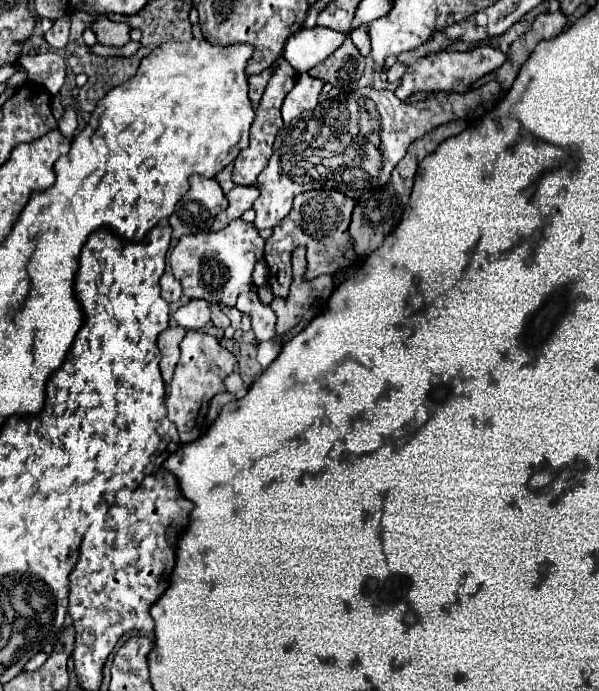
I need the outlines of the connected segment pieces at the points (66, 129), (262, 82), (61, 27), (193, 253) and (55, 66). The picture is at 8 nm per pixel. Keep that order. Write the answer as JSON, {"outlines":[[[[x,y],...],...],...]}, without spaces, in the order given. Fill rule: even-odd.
{"outlines":[[[[66,109],[64,117],[58,121],[58,129],[60,129],[60,133],[62,133],[64,137],[72,139],[76,127],[78,127],[78,123],[76,123],[76,111],[74,111],[74,109]]],[[[266,69],[266,71],[262,71],[260,75],[248,77],[248,95],[250,95],[250,101],[252,101],[254,107],[258,105],[262,93],[264,93],[264,87],[266,87],[266,83],[268,83],[268,79],[270,79],[270,75],[272,75],[272,69]]],[[[69,16],[54,20],[53,27],[43,35],[43,39],[54,49],[63,50],[69,41]]],[[[236,219],[226,229],[216,233],[184,235],[172,249],[170,265],[188,299],[204,299],[208,303],[224,303],[232,307],[236,305],[238,293],[252,289],[250,275],[256,259],[260,259],[262,253],[264,239],[258,235],[258,229],[244,219]]],[[[42,53],[34,57],[22,57],[20,65],[28,71],[28,79],[40,83],[50,95],[58,95],[66,79],[66,61],[58,53]]]]}

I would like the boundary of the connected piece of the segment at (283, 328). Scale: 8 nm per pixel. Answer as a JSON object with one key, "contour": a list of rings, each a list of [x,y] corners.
{"contour":[[[298,247],[292,253],[292,265],[294,265],[294,281],[292,281],[288,297],[286,299],[276,297],[270,305],[278,317],[276,335],[286,335],[300,321],[310,321],[314,317],[314,313],[318,313],[318,305],[320,305],[320,311],[324,309],[328,291],[330,291],[330,295],[334,291],[330,275],[322,275],[312,281],[304,277],[306,251],[302,247]]]}

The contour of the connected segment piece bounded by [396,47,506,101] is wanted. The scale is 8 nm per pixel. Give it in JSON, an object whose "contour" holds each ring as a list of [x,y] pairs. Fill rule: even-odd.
{"contour":[[[476,47],[472,51],[452,51],[450,49],[450,51],[428,53],[408,67],[408,71],[404,73],[404,77],[396,89],[396,97],[400,101],[406,101],[412,93],[418,93],[418,91],[422,91],[422,93],[434,93],[434,91],[464,93],[470,83],[484,77],[486,73],[492,73],[504,61],[506,61],[506,55],[494,47]]]}

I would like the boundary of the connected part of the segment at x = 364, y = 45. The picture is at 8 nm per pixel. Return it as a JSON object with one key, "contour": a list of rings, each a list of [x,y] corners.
{"contour":[[[360,25],[358,29],[354,29],[350,33],[350,39],[354,41],[354,45],[360,49],[360,53],[364,57],[370,53],[370,33],[368,33],[368,25]]]}

